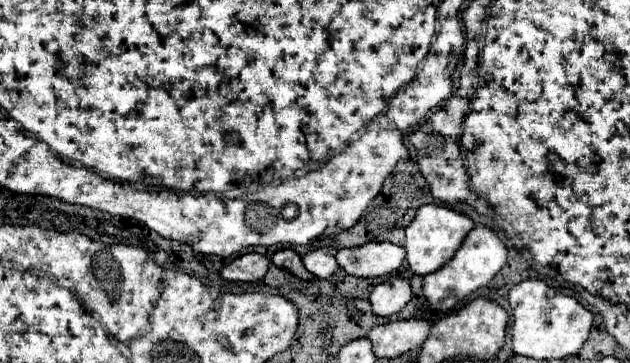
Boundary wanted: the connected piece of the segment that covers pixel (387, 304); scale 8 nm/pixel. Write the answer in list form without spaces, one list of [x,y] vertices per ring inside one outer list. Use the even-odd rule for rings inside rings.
[[[394,278],[390,282],[378,284],[370,294],[372,312],[378,316],[398,314],[412,300],[412,288],[408,280]]]

